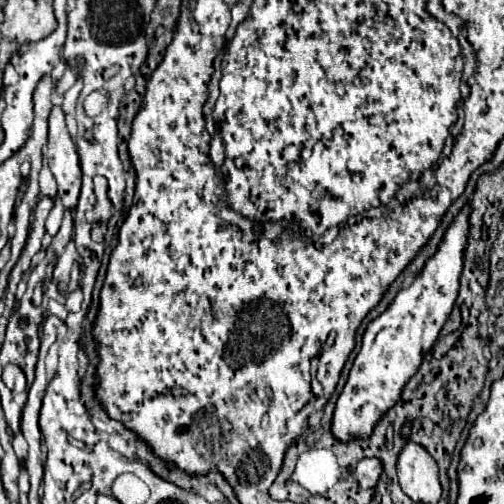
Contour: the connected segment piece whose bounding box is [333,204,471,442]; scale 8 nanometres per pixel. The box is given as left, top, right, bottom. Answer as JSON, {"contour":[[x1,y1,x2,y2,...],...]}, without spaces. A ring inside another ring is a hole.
{"contour":[[465,204,445,230,437,252,425,262,415,282,409,288,401,288,387,310,367,324,361,350,355,356,347,384,333,412,333,434,339,440,347,442,351,438,367,438,379,418,399,400,403,386,417,372,423,356,433,348,459,292,463,252,467,248,469,234,469,214,471,206]]}

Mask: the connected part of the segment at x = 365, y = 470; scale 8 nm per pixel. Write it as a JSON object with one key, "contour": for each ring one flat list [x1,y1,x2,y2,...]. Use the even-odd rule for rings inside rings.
{"contour":[[365,458,353,468,353,476,361,484,361,488,375,488,381,472,383,472,383,464,377,458]]}

